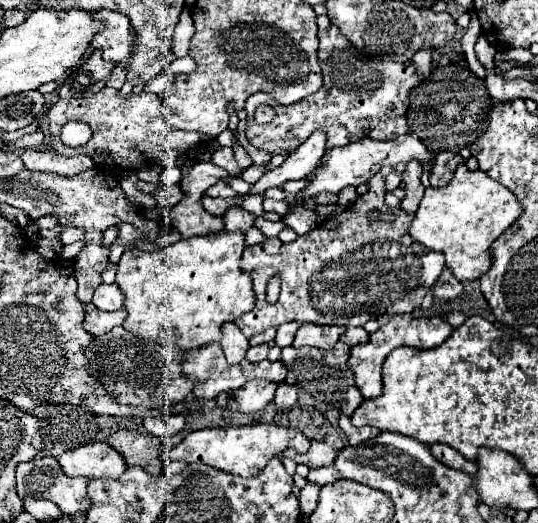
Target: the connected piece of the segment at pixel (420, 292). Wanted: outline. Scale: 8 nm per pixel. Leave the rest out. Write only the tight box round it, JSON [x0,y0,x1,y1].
[234,172,444,338]

